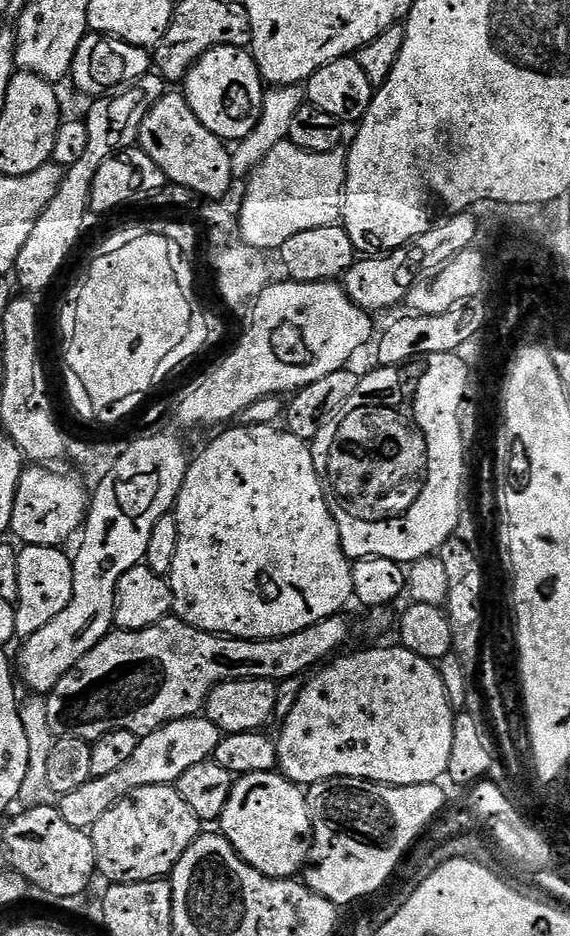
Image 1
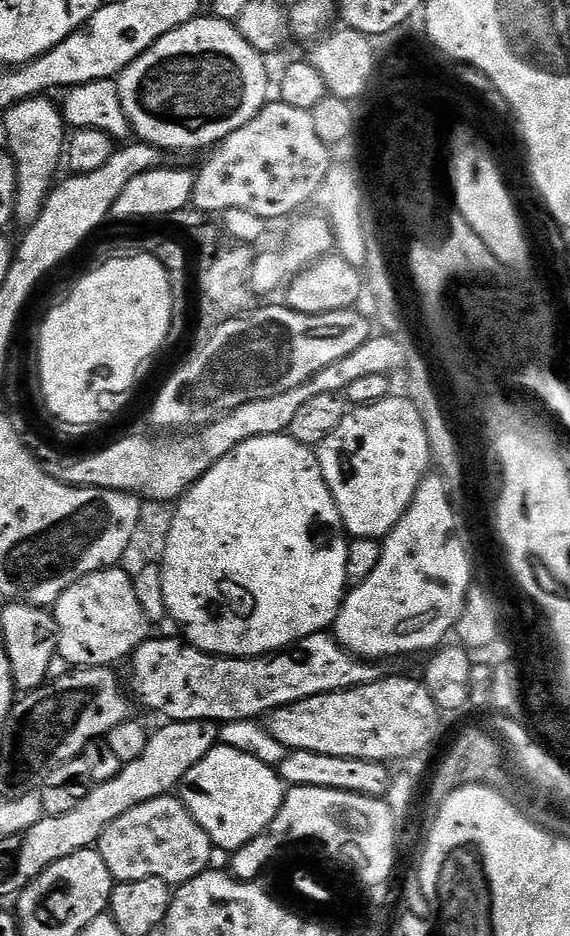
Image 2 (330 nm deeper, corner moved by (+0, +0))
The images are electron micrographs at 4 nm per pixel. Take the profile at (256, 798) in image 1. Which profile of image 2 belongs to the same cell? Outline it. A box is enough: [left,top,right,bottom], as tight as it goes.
[178,746,286,854]

